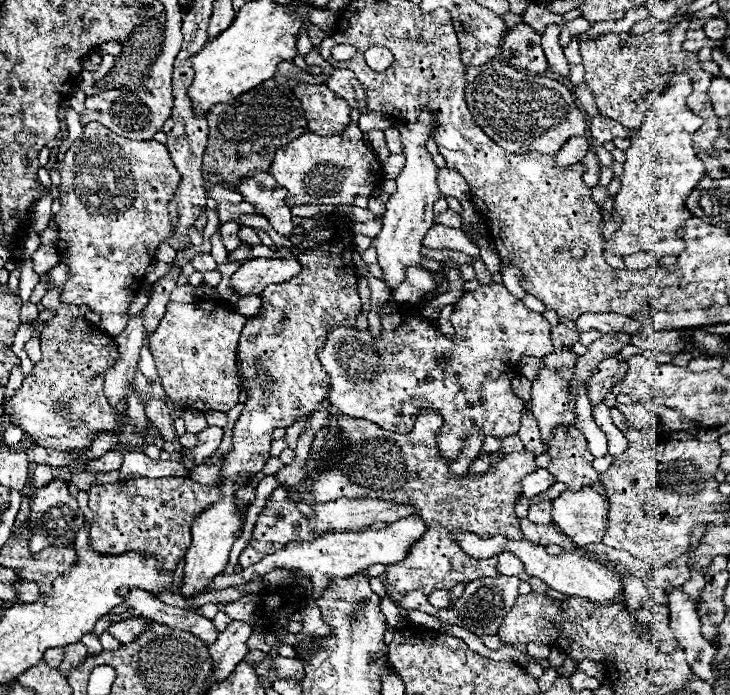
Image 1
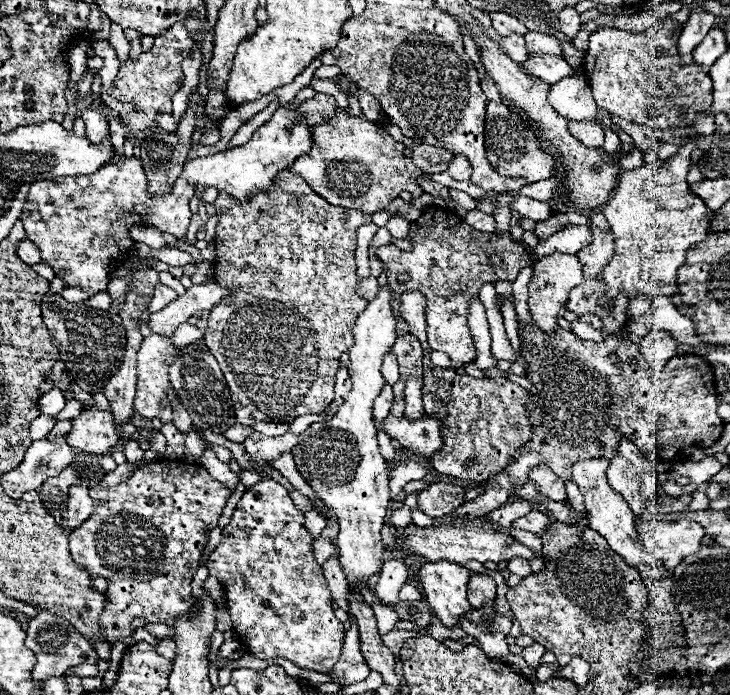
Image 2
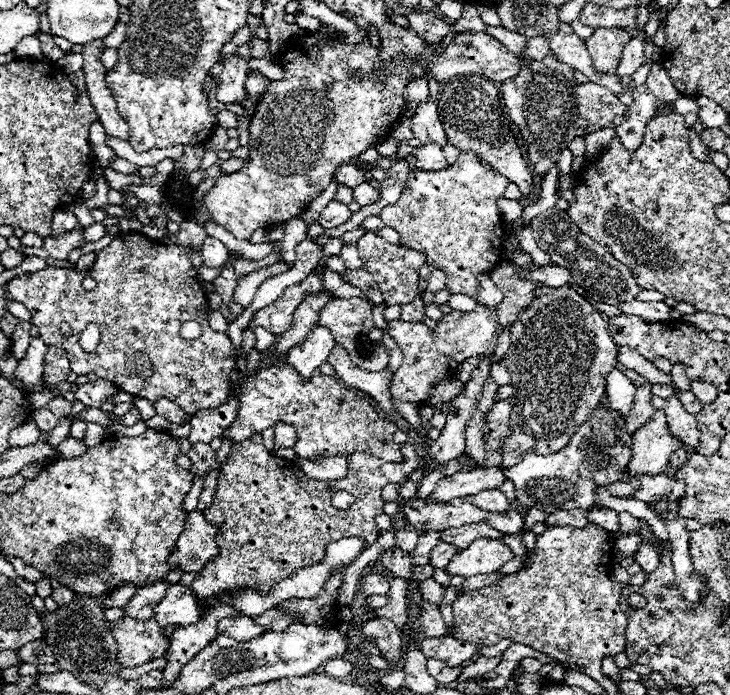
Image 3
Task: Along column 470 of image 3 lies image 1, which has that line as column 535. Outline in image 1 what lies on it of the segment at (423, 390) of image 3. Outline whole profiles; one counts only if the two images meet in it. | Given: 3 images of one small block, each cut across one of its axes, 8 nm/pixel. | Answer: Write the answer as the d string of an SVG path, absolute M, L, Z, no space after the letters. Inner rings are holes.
M490 282L488 286L480 284L478 290L466 292L466 296L462 298L462 306L458 306L452 314L452 324L456 330L452 340L438 332L436 320L416 320L408 310L402 310L402 314L384 316L380 338L372 338L368 330L360 332L358 328L344 326L332 328L328 332L326 344L320 350L320 362L332 380L332 388L328 392L330 404L350 418L370 420L376 426L398 434L408 434L414 428L420 410L432 408L444 418L438 436L438 450L442 458L450 462L460 458L464 442L470 436L514 436L520 428L524 400L520 400L512 392L512 376L518 376L516 364L522 356L544 358L546 354L550 354L550 350L554 350L550 342L550 324L540 312L530 310L520 298L512 296L498 282ZM444 354L448 354L450 360L446 364L438 364L438 358Z

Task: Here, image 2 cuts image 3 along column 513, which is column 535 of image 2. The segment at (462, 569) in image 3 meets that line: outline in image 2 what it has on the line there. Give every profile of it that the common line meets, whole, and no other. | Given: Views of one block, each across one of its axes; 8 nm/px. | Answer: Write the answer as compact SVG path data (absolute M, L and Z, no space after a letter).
M410 522L402 534L400 534L400 552L404 554L404 558L410 556L420 556L426 562L438 562L438 560L450 560L456 564L466 564L470 560L476 562L500 562L506 560L510 562L512 558L524 558L524 560L532 560L532 558L542 558L540 554L536 554L534 550L530 550L528 546L524 546L522 542L514 540L510 534L506 532L498 532L492 528L482 528L482 526L454 526L454 524L442 524L442 526L428 526L428 528L420 528L414 522Z

